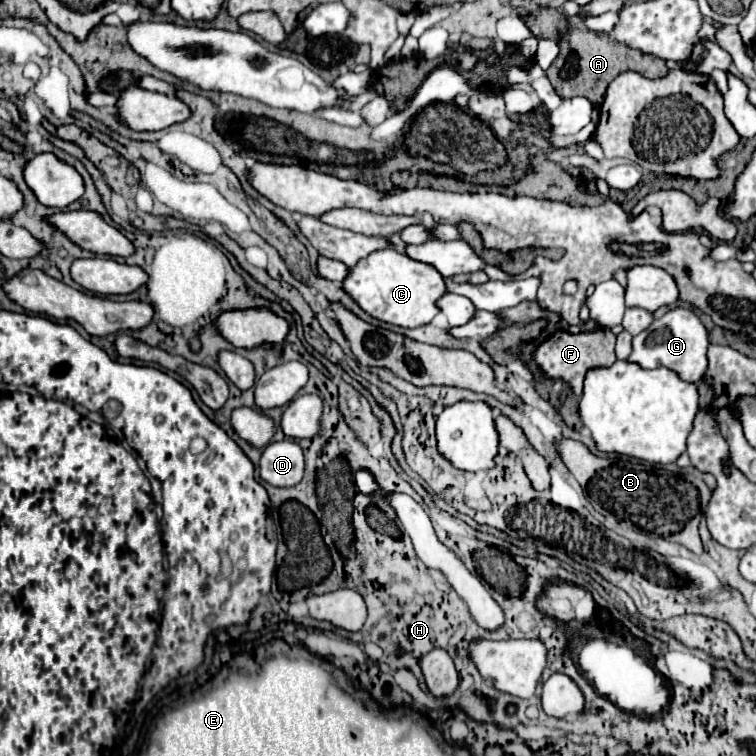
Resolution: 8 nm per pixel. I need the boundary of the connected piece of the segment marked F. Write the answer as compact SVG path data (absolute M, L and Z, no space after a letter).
M597 328L595 332L555 332L535 350L535 360L549 378L563 378L571 384L577 398L583 396L585 374L593 368L609 368L615 362L615 334L609 328Z

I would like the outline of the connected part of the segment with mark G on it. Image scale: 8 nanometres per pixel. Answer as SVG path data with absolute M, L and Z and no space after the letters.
M671 308L661 318L653 320L653 324L633 336L633 350L627 358L629 362L639 364L641 368L659 368L665 366L677 372L685 382L699 382L707 368L707 330L701 320L689 308Z

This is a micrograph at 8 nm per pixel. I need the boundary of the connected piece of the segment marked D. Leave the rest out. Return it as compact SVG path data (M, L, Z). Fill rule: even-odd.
M293 440L271 442L261 454L261 478L271 486L295 486L303 478L303 450Z

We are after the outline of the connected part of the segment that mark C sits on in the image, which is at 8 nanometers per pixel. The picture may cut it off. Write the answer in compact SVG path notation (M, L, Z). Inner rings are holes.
M383 248L351 268L343 290L347 290L369 316L403 328L417 328L429 324L439 314L437 300L447 292L447 286L443 276L431 264L413 260L397 250Z

